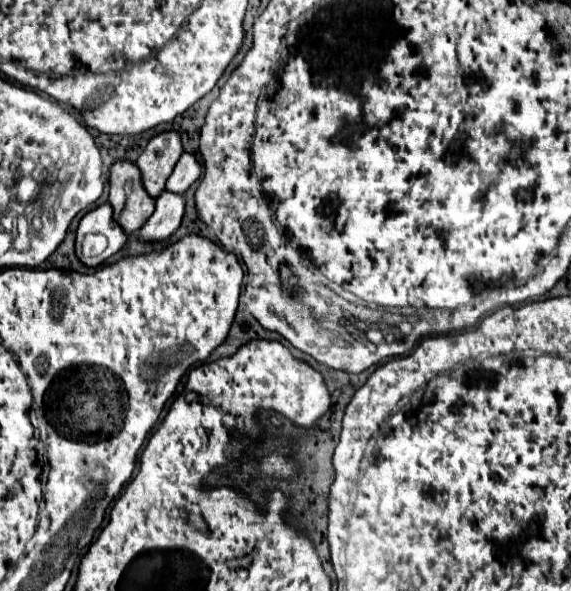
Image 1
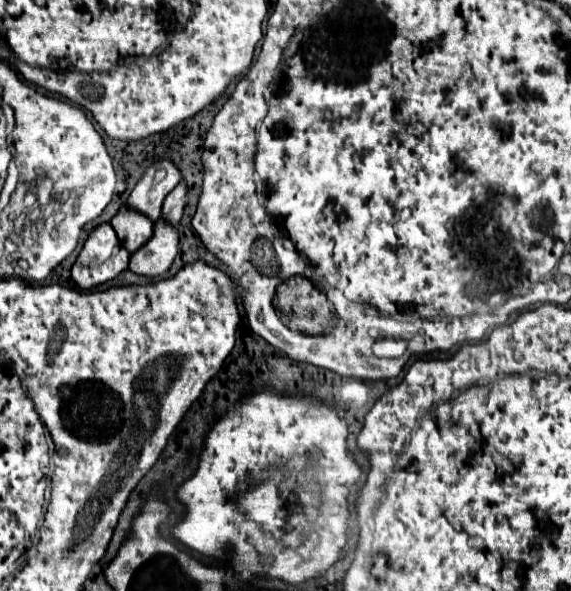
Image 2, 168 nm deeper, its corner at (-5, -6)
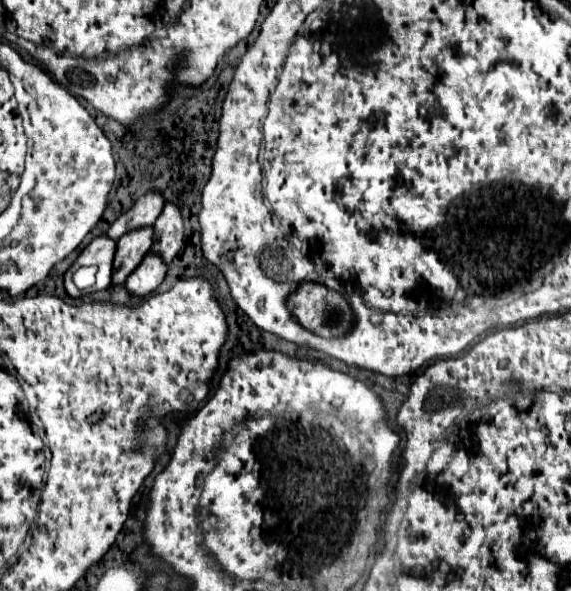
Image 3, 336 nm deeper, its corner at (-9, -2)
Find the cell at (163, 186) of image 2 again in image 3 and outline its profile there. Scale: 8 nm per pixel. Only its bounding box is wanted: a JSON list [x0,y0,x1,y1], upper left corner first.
[107,193,163,241]

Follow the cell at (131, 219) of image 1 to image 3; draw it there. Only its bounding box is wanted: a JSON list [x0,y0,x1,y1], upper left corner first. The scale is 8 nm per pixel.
[111,229,153,285]

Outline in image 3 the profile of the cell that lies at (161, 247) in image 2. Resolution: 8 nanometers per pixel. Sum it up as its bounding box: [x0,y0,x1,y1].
[125,253,167,297]

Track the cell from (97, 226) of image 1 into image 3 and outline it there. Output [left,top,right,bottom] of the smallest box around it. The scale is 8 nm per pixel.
[65,235,115,297]

